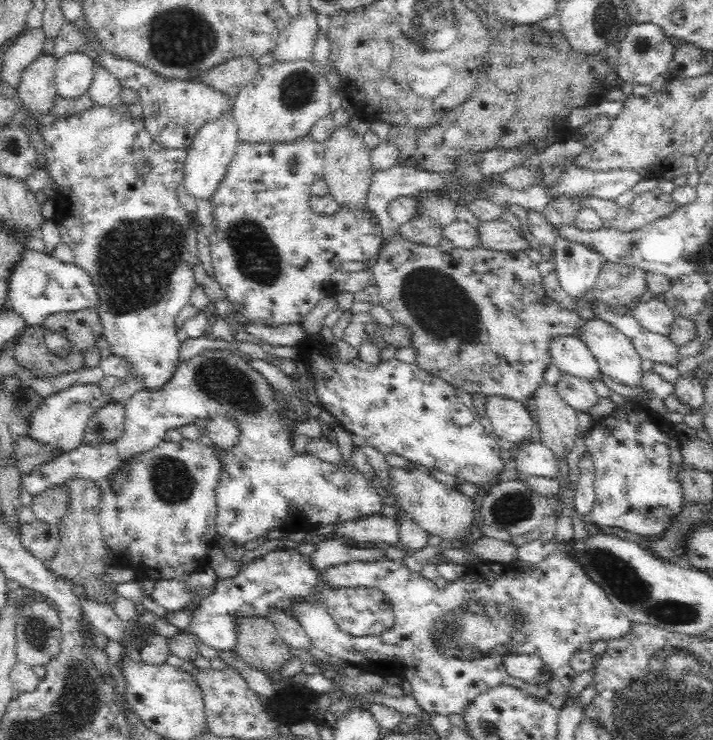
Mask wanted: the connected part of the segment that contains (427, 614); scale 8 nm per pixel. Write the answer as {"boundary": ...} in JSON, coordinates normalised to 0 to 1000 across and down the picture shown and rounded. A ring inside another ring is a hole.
{"boundary":[[[784,732],[780,742],[760,759],[746,762],[738,773],[728,770],[717,761],[670,759],[666,764],[654,764],[651,778],[630,786],[626,795],[612,793],[586,773],[578,773],[561,757],[550,757],[541,750],[530,757],[492,757],[471,765],[461,765],[446,773],[446,786],[440,797],[429,807],[410,809],[407,827],[418,836],[422,847],[433,862],[433,870],[485,892],[488,897],[498,899],[511,909],[530,911],[543,916],[546,912],[569,916],[578,927],[578,943],[590,962],[602,968],[651,968],[656,954],[662,953],[665,943],[682,938],[684,932],[718,924],[739,935],[743,941],[763,945],[777,957],[785,958],[798,938],[802,919],[811,911],[799,901],[799,889],[813,880],[819,868],[842,868],[881,859],[886,854],[886,839],[853,811],[850,803],[839,796],[819,776],[816,766],[808,762],[795,749],[794,732]],[[648,784],[662,786],[662,805],[670,808],[679,803],[682,811],[704,814],[704,846],[698,846],[698,830],[682,830],[676,820],[659,816],[654,808],[654,797],[648,797]],[[471,795],[519,795],[537,800],[551,822],[551,845],[529,857],[498,861],[488,857],[468,839],[461,828],[461,819],[452,808],[452,800],[471,797]],[[718,884],[749,884],[777,904],[777,919],[760,927],[746,927],[732,919],[714,914],[707,900],[707,889]]]}

